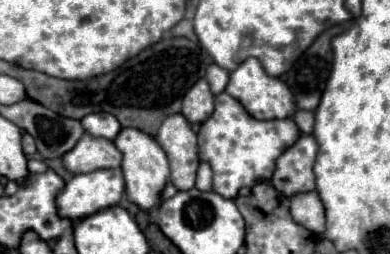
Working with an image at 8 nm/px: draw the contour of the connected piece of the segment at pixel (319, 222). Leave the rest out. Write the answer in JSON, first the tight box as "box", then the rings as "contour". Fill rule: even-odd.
{"box":[291,192,325,232],"contour":[[[303,192],[291,198],[291,216],[297,224],[305,226],[311,232],[325,230],[325,208],[317,192]]]}

